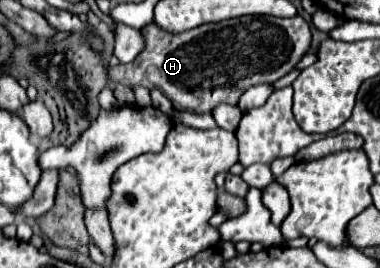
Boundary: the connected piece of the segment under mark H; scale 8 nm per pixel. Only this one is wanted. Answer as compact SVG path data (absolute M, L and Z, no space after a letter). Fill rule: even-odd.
M241 16L235 18L235 28L193 28L181 34L169 34L147 24L143 30L145 48L129 64L107 64L107 80L123 86L143 86L147 90L161 90L177 110L191 114L211 114L217 104L235 106L243 92L255 84L271 84L289 74L311 46L311 28L301 16L275 18L275 16Z

